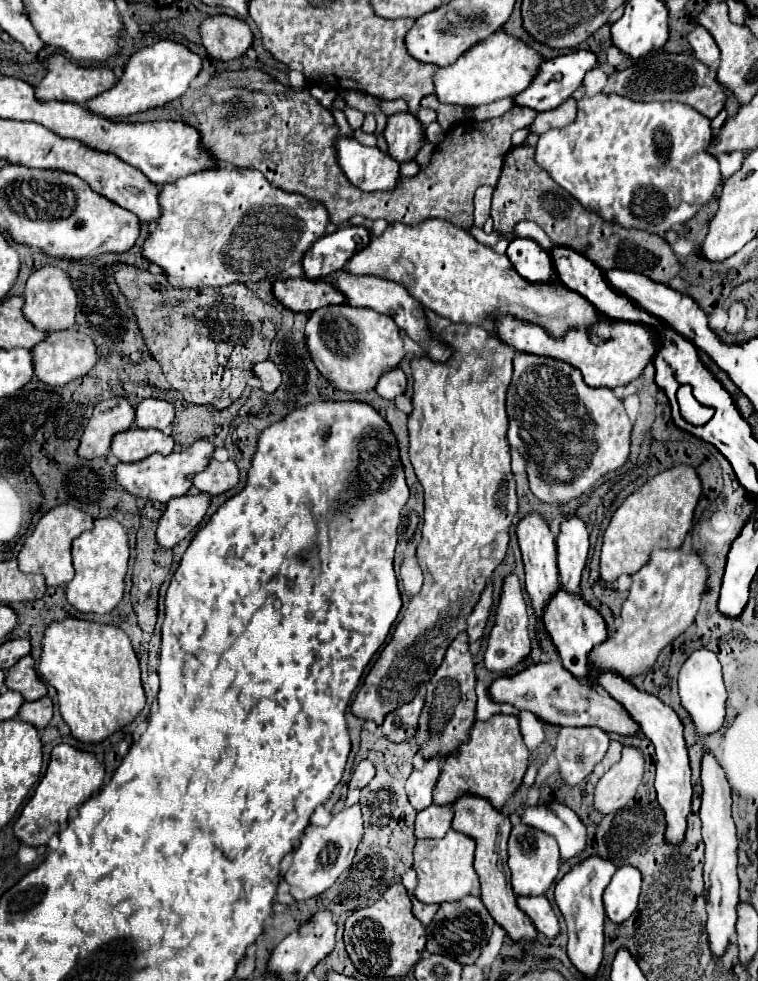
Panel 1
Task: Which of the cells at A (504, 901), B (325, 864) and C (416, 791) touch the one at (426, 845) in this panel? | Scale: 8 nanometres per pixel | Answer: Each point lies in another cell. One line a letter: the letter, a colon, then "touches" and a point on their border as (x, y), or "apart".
A: touches (474, 853)
B: apart
C: apart

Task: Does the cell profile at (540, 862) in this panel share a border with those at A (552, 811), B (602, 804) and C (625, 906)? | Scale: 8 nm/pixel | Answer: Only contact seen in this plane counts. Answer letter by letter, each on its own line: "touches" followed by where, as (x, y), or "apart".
A: touches (547, 834)
B: apart
C: apart

